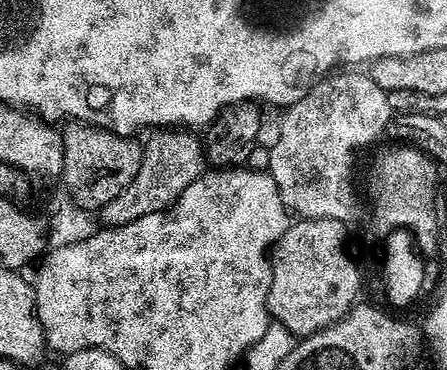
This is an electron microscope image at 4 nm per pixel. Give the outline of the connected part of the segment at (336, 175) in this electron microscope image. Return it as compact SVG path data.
M369 73L337 74L319 81L299 102L281 111L278 139L270 146L268 173L276 180L280 200L284 200L287 211L299 219L351 221L354 190L350 187L350 177L354 174L354 153L372 145L378 137L381 139L392 117L386 91L370 79Z

